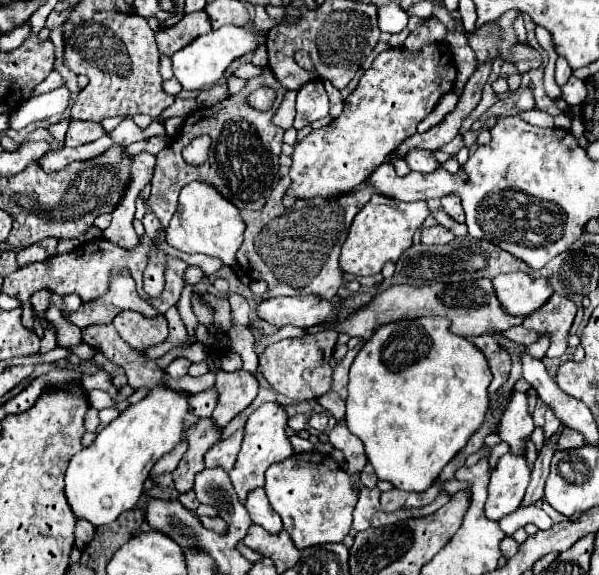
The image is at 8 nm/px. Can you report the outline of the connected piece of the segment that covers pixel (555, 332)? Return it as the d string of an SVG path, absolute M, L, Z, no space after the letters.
M554 293L550 301L544 307L540 307L540 311L526 317L524 327L536 331L540 337L544 335L550 337L550 347L544 357L562 357L566 353L568 331L574 321L574 315L576 315L574 301Z

